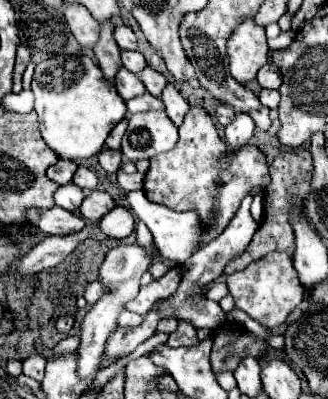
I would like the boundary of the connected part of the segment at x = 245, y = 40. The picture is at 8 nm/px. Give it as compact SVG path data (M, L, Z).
M252 18L244 20L228 40L228 58L232 78L246 86L256 78L256 72L270 60L264 28L256 26Z

